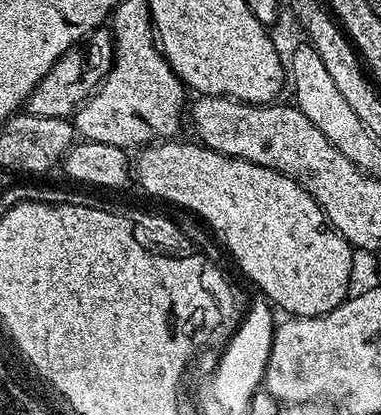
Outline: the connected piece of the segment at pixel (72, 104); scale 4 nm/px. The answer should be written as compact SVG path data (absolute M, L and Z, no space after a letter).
M110 27L96 28L86 44L87 49L83 52L83 61L80 64L78 51L66 52L49 70L49 74L41 82L37 82L37 86L31 91L31 96L25 105L28 113L40 115L41 118L68 119L74 117L77 109L99 89L113 63L113 37Z

